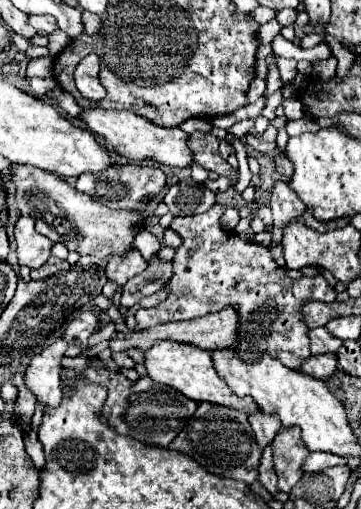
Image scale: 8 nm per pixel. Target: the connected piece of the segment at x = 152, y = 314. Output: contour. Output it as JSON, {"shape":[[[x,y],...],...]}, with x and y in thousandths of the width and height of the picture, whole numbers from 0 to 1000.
{"shape":[[[590,403],[557,422],[479,426],[468,450],[479,450],[507,477],[479,505],[479,540],[463,552],[468,580],[440,599],[374,615],[380,646],[391,650],[435,635],[557,623],[640,599],[662,619],[662,650],[645,678],[657,697],[684,713],[701,713],[712,697],[740,694],[773,705],[789,721],[834,729],[834,713],[861,697],[856,642],[845,639],[834,607],[850,591],[922,595],[934,580],[895,540],[834,544],[828,552],[801,548],[789,528],[762,521],[740,485],[673,473],[651,454],[612,446],[607,430],[618,415],[618,403]]]}

